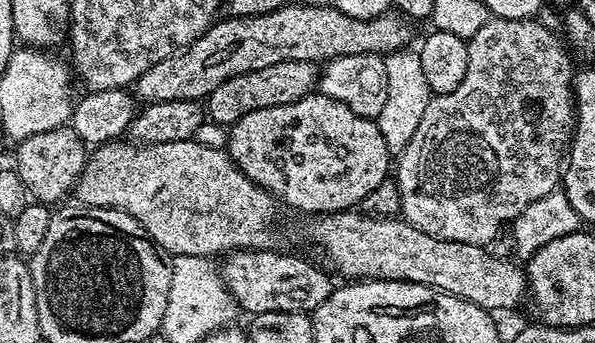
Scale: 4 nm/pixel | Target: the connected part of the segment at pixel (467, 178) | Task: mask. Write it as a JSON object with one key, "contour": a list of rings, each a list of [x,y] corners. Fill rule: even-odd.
{"contour":[[[489,18],[486,25],[482,25],[482,29],[478,29],[478,33],[474,33],[474,37],[467,40],[468,44],[468,60],[466,61],[466,77],[462,77],[462,85],[458,85],[458,89],[454,89],[454,93],[446,93],[445,95],[432,95],[426,105],[426,113],[422,113],[422,121],[418,121],[418,129],[414,129],[414,137],[410,137],[410,145],[406,145],[406,149],[395,160],[394,178],[396,187],[400,191],[400,209],[402,218],[405,223],[414,225],[418,229],[422,229],[422,233],[430,233],[430,237],[438,237],[446,241],[458,241],[459,243],[469,243],[470,245],[478,245],[479,247],[491,244],[491,239],[500,231],[500,226],[511,224],[512,220],[517,219],[522,213],[522,209],[526,209],[526,205],[530,205],[534,201],[538,201],[538,197],[546,197],[546,193],[557,190],[558,184],[562,179],[562,164],[566,159],[566,152],[572,137],[572,128],[574,126],[574,67],[568,64],[569,54],[566,52],[565,46],[556,41],[552,36],[552,31],[542,24],[536,23],[535,18],[510,20],[500,18]]]}

